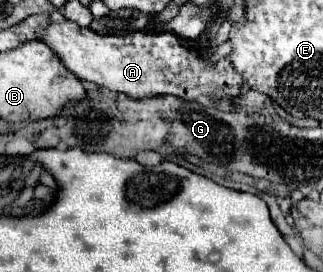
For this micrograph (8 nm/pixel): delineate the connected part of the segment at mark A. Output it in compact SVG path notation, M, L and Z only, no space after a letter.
M74 21L48 23L38 29L38 39L46 43L62 65L82 81L96 83L110 91L126 93L132 99L154 95L176 95L188 101L198 101L206 107L232 109L234 99L240 97L242 77L234 71L228 57L218 65L208 65L194 49L186 47L176 35L142 31L134 35L98 35L90 29L78 27Z

